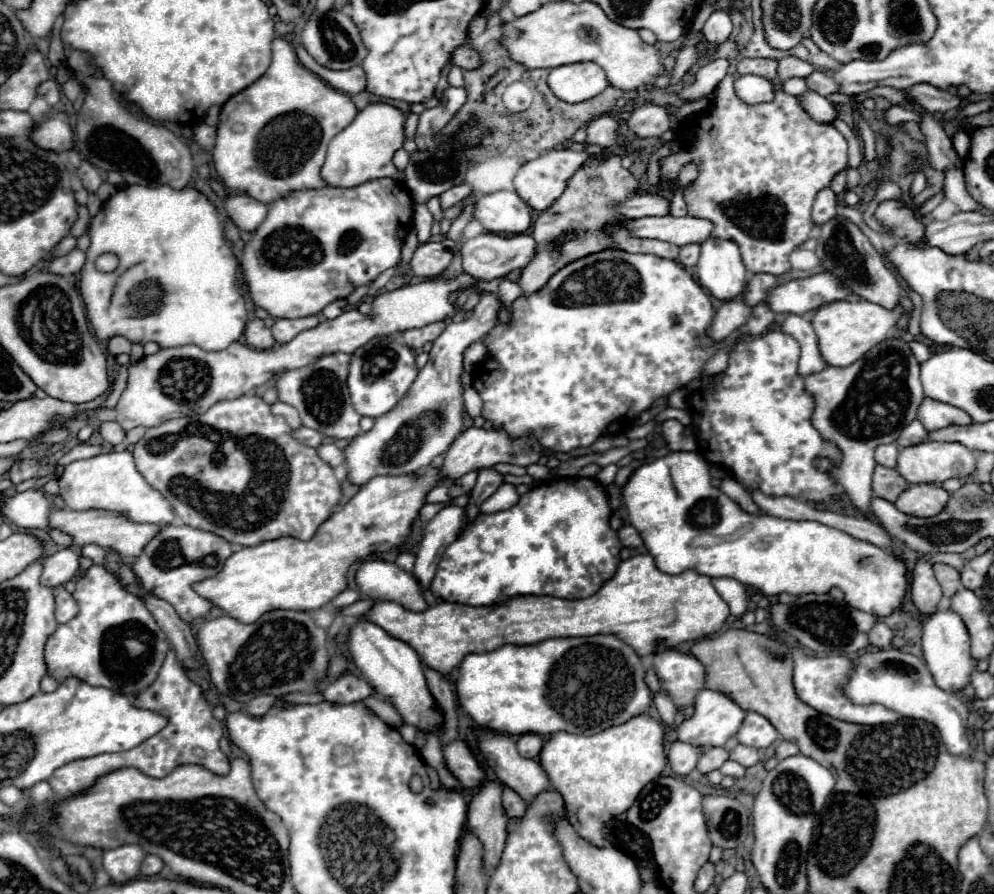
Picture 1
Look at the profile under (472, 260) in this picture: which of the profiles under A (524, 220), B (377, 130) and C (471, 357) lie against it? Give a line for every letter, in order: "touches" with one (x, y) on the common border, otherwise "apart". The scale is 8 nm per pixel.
A: touches (504, 234)
B: apart
C: apart

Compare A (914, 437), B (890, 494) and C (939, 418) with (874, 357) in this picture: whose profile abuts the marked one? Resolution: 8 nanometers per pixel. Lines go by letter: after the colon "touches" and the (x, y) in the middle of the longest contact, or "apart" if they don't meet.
A: touches (903, 428)
B: touches (870, 481)
C: touches (918, 407)

